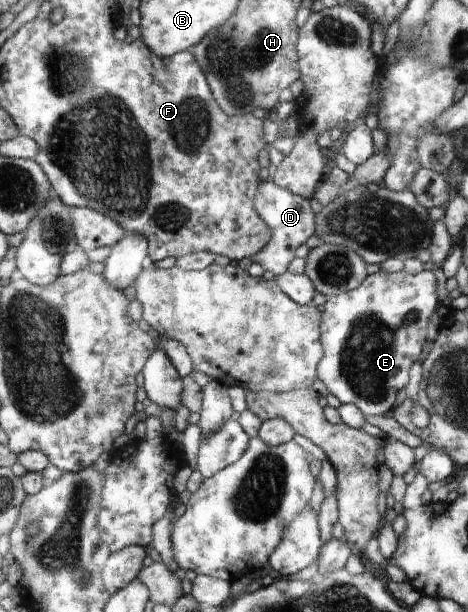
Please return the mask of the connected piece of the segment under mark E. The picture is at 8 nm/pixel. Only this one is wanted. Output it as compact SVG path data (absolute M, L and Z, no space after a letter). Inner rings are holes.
M403 270L391 274L379 271L369 275L360 287L327 299L321 313L320 328L324 358L317 367L317 378L325 384L327 392L337 397L341 404L354 404L366 419L389 414L389 409L394 409L397 391L407 385L409 369L419 359L427 341L427 325L439 305L435 289L437 281L431 271L424 270L417 275L410 275Z

